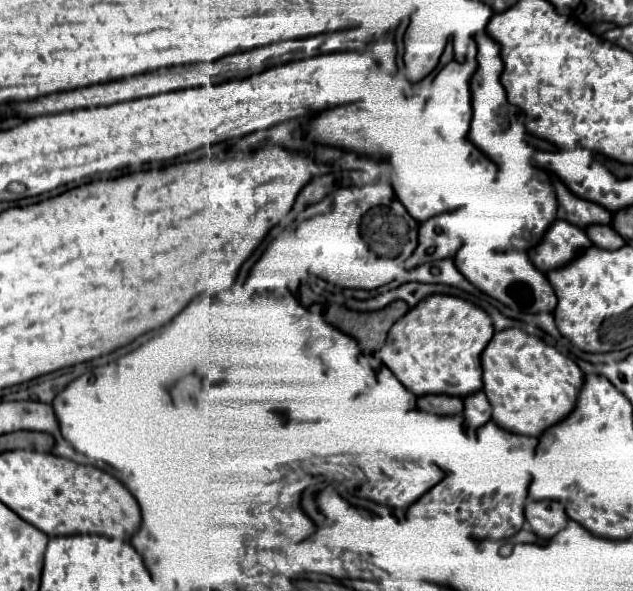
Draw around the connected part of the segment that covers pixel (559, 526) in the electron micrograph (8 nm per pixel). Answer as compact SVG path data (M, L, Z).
M531 500L525 506L525 520L539 538L553 538L567 526L565 506L555 500Z

